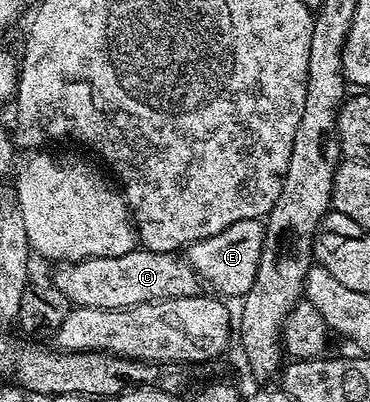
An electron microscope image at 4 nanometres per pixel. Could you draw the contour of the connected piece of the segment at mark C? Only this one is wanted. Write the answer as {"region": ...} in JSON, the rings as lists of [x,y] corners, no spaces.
{"region":[[[135,248],[127,254],[105,254],[103,258],[86,258],[82,262],[66,264],[61,267],[58,274],[58,290],[63,299],[71,307],[87,306],[87,311],[93,312],[96,309],[120,310],[128,306],[140,305],[145,302],[163,301],[165,298],[192,297],[199,293],[199,275],[185,257],[177,253],[161,254],[152,252],[145,248]]]}

